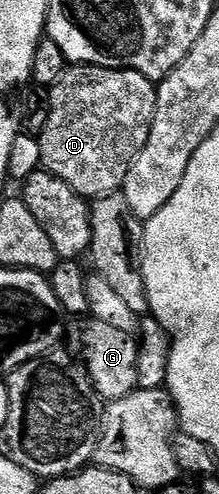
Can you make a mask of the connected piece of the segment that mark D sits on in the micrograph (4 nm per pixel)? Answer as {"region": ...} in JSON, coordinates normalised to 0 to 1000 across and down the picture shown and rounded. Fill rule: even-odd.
{"region":[[[342,130],[301,138],[288,158],[224,180],[233,233],[183,271],[187,328],[201,346],[251,352],[365,397],[438,401],[553,389],[571,362],[689,271],[708,239],[717,180],[703,164],[594,138],[457,138]]]}

